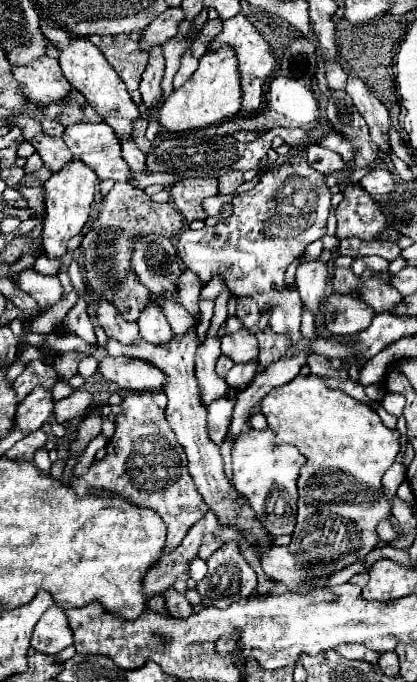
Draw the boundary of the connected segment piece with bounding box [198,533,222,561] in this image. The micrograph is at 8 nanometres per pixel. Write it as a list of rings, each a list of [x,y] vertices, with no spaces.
[[[210,533],[210,535],[204,535],[204,539],[202,539],[202,545],[200,545],[200,549],[198,549],[198,557],[200,559],[208,559],[218,547],[220,547],[222,543],[220,543],[220,539],[214,535],[214,533]]]

